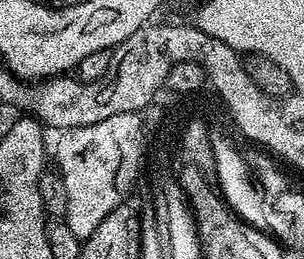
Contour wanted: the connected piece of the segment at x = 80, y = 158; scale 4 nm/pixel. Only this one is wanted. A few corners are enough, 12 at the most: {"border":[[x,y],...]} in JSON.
{"border":[[137,113],[73,127],[55,167],[63,221],[89,239],[137,183]]}

